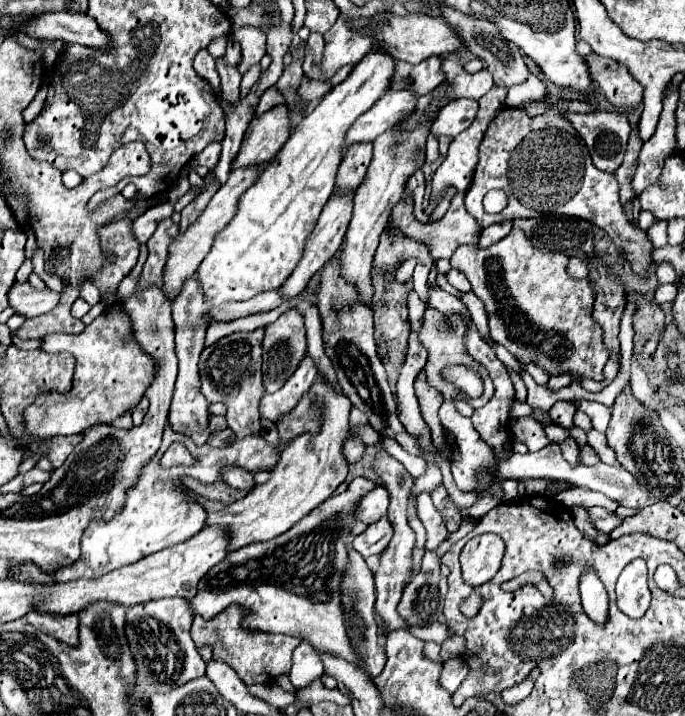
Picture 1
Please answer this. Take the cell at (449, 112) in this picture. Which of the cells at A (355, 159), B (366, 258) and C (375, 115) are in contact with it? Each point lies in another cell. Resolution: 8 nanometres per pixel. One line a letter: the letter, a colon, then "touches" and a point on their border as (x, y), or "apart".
A: apart
B: touches (435, 117)
C: apart

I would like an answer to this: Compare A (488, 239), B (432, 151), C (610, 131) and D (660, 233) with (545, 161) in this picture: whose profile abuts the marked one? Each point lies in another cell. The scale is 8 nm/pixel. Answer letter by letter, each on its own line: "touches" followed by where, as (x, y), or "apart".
A: touches (498, 223)
B: apart
C: touches (585, 145)
D: touches (649, 239)

